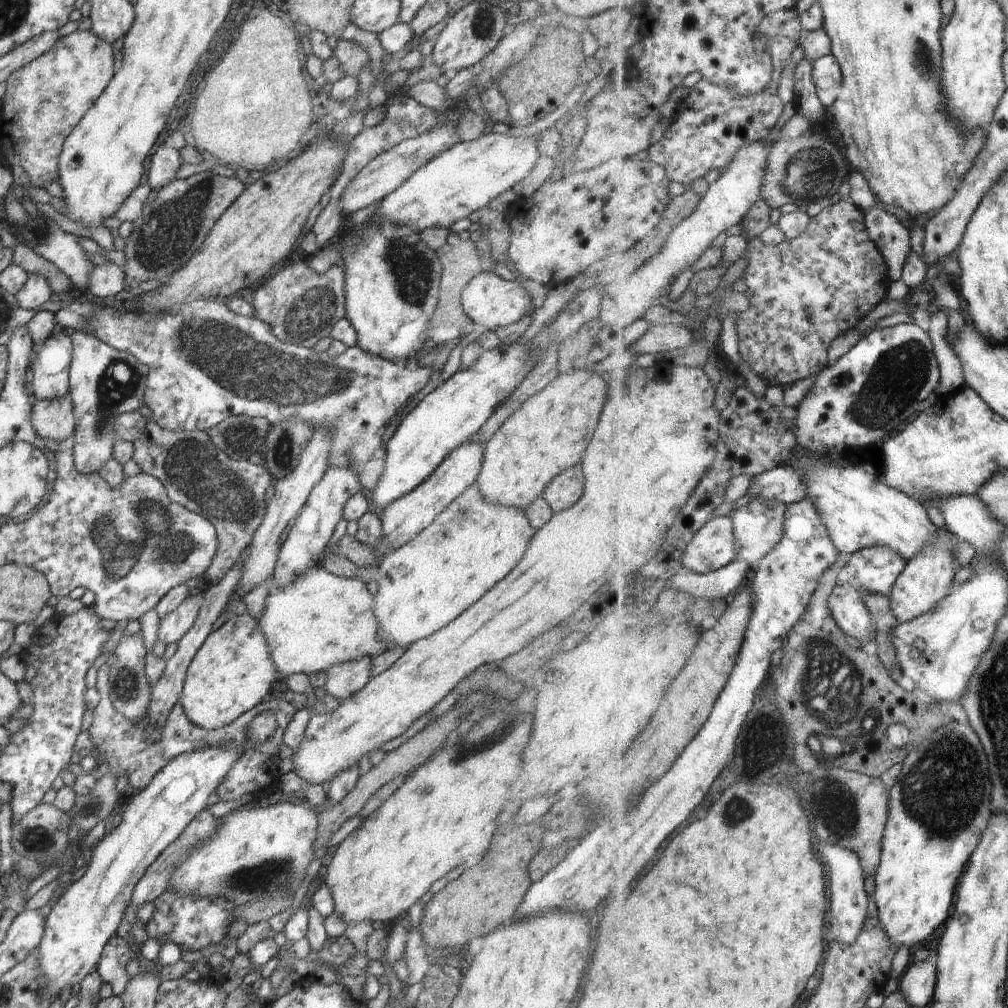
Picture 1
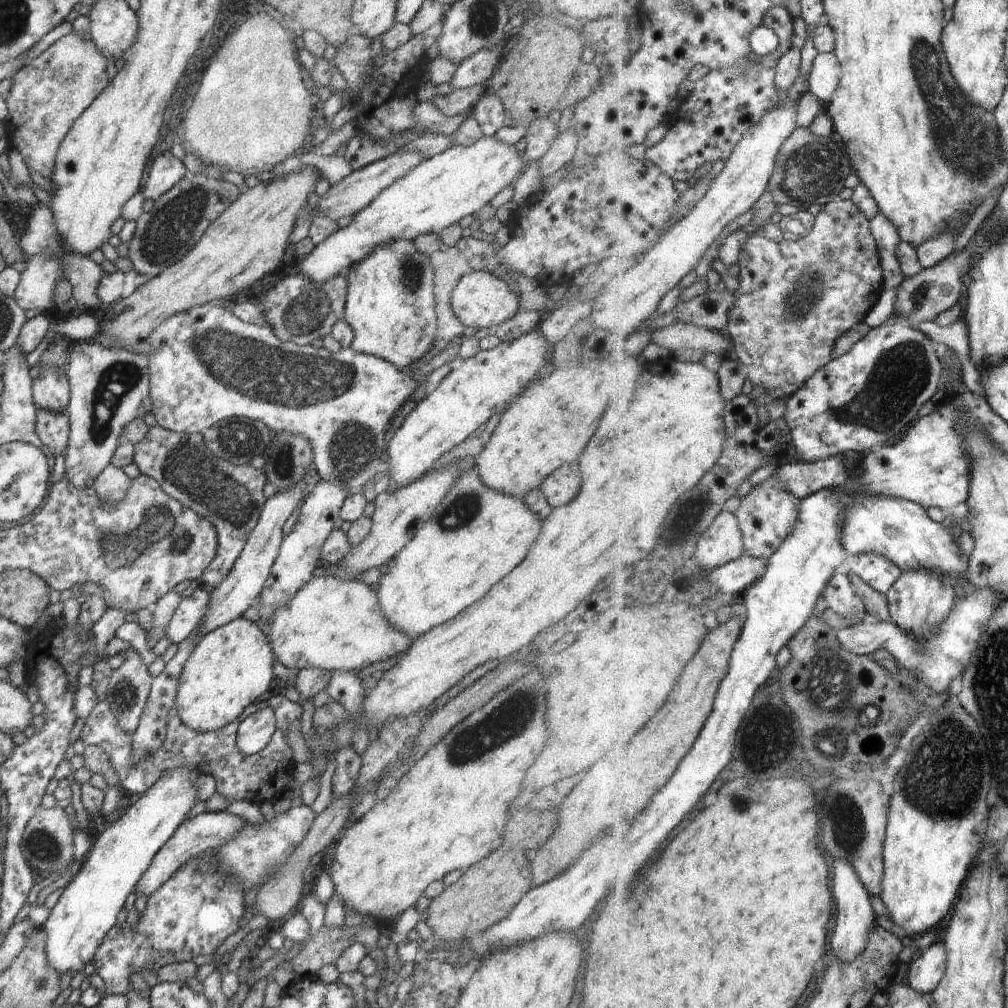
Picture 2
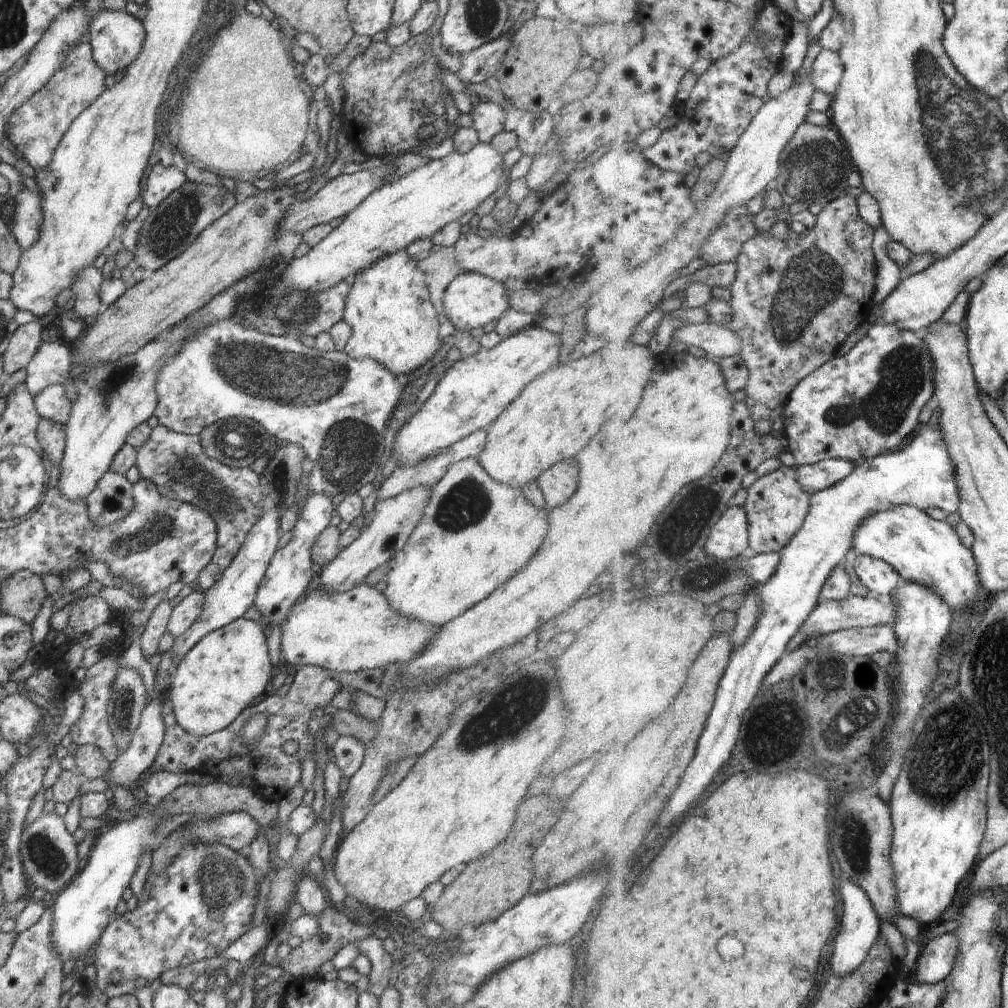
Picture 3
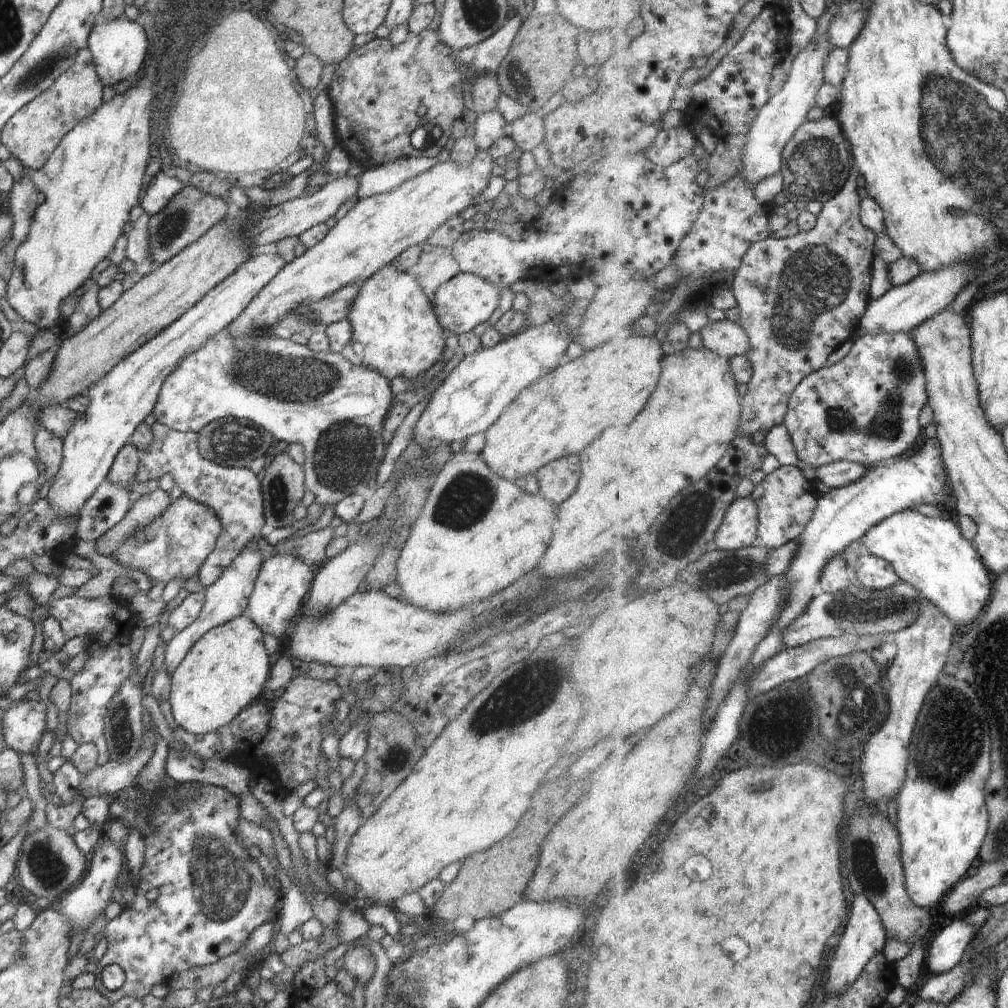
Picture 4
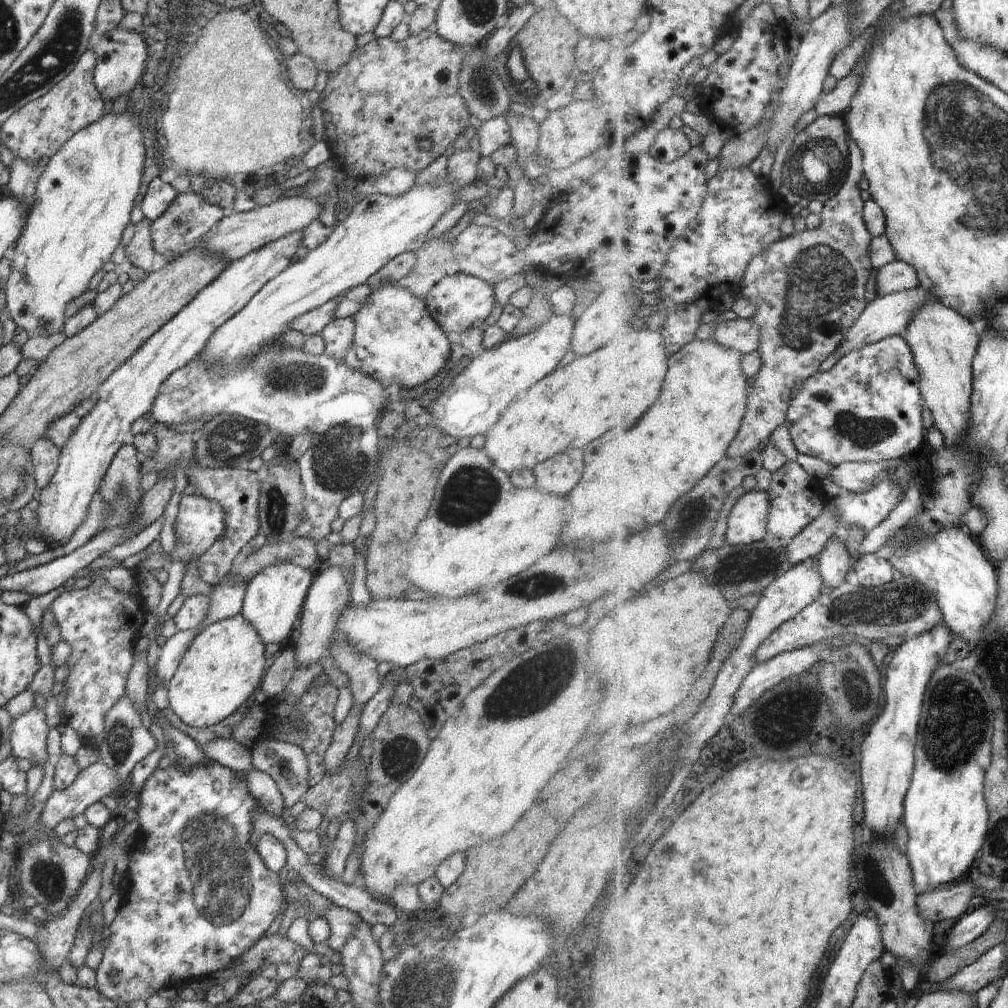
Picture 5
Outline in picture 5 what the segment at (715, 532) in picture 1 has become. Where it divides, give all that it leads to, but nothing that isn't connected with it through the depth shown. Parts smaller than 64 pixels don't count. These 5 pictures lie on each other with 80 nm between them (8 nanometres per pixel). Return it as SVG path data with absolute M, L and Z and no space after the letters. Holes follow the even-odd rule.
M757 489L742 495L729 516L727 544L750 546L767 539L770 510L772 496L766 490Z

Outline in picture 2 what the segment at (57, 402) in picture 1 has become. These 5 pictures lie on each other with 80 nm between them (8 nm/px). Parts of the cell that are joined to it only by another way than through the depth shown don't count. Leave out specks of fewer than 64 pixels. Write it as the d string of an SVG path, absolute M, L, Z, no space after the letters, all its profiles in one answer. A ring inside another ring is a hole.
M38 409L35 427L42 444L52 452L52 459L57 454L64 454L69 439L69 418L66 412L51 413Z

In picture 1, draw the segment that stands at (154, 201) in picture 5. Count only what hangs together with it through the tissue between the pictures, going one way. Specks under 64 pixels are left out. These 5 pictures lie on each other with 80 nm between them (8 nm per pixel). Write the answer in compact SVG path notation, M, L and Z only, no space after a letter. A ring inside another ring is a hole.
M170 141L158 147L148 170L149 187L154 190L165 187L176 179L176 172L180 166L182 166L181 157Z

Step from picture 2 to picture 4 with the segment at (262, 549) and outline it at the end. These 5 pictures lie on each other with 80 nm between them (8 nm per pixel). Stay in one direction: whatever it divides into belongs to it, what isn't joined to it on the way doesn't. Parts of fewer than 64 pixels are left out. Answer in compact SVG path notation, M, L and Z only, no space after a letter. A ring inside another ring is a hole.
M250 544L243 548L238 555L224 570L222 576L214 582L213 585L205 588L205 603L200 611L199 617L188 627L175 633L171 641L166 643L166 652L164 652L163 667L171 675L182 660L186 658L187 652L198 642L206 632L212 630L215 626L220 626L233 618L244 614L249 596L252 594L253 586L258 576L261 564L264 562L264 554L250 548Z

